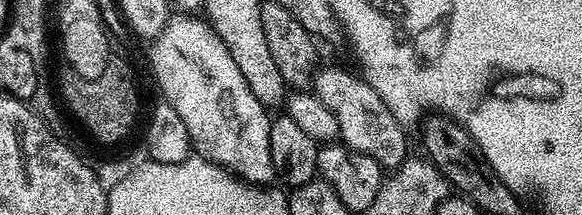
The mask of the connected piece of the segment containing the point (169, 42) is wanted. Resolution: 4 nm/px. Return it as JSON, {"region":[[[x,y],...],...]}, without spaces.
{"region":[[[183,16],[181,18],[183,19],[177,20],[177,18],[171,18],[167,24],[167,28],[164,30],[162,35],[160,35],[160,37],[154,41],[154,44],[153,44],[153,47],[155,47],[155,49],[153,49],[151,52],[151,72],[153,75],[155,75],[155,84],[157,87],[159,87],[160,94],[163,95],[160,97],[162,97],[165,103],[167,103],[169,106],[173,106],[173,110],[177,110],[177,115],[181,118],[181,122],[185,122],[185,130],[189,130],[189,138],[191,139],[192,149],[194,149],[194,151],[198,153],[198,155],[202,157],[202,159],[207,160],[208,163],[210,163],[211,165],[214,165],[215,168],[217,169],[226,170],[228,173],[230,173],[232,177],[238,178],[240,181],[246,182],[248,185],[251,185],[251,186],[270,185],[267,183],[269,183],[270,180],[274,181],[276,179],[276,174],[275,174],[275,167],[273,166],[273,158],[269,154],[269,130],[271,129],[272,117],[270,115],[267,116],[268,109],[264,106],[264,104],[260,100],[258,100],[257,98],[253,98],[253,94],[249,90],[249,86],[245,86],[245,78],[241,78],[241,70],[237,70],[237,62],[233,62],[233,58],[229,54],[229,50],[221,42],[221,38],[217,35],[217,33],[215,33],[215,31],[213,31],[210,25],[207,24],[207,22],[201,18],[199,18],[199,20],[191,20],[195,18],[190,18],[187,16]]]}

